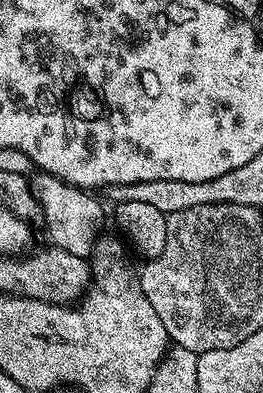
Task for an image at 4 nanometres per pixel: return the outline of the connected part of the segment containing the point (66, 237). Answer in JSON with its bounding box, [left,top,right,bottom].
[29,170,103,260]

